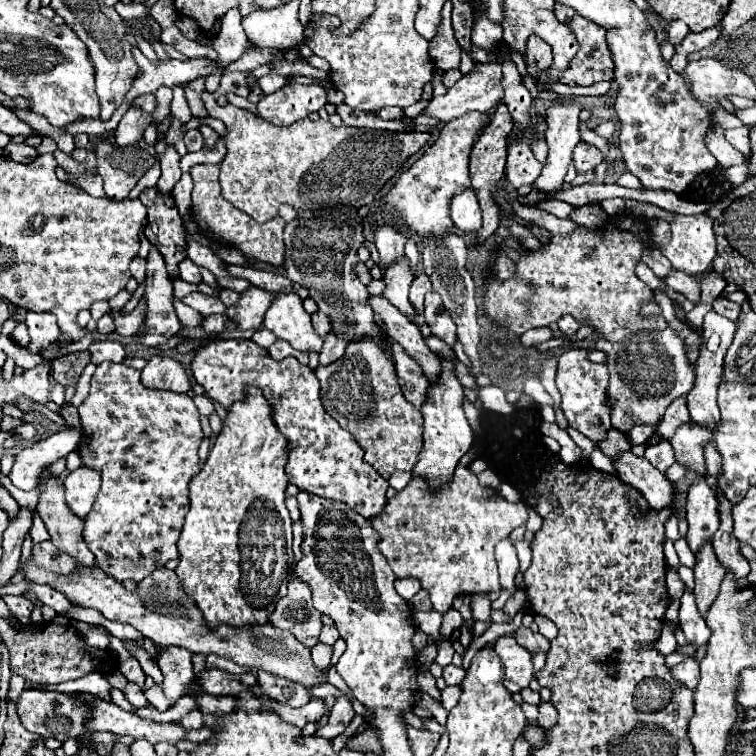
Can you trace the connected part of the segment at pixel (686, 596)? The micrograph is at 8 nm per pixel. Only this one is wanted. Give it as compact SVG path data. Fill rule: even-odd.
M685 587L683 597L681 597L679 621L681 621L681 629L683 629L685 637L691 641L693 647L701 647L701 645L705 645L709 641L711 629L707 627L705 619L699 615L693 591L689 587Z

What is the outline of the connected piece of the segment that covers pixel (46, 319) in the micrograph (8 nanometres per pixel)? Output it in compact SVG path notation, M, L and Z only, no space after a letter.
M27 311L25 317L29 335L31 335L31 345L27 347L31 353L39 353L41 349L47 349L55 343L55 339L59 337L59 327L57 327L57 319L51 313L33 313Z

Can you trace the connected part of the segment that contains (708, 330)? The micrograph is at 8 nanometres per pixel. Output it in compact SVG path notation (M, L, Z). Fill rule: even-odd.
M709 311L705 315L705 321L702 326L703 344L701 345L701 355L695 363L695 387L689 391L687 395L687 409L691 415L691 421L699 423L699 425L717 425L719 423L719 407L717 407L717 387L721 383L723 377L723 357L729 349L729 345L733 343L733 335L735 335L735 323L725 319L723 315Z

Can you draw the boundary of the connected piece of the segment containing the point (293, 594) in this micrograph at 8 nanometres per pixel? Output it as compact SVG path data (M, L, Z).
M293 579L289 581L287 595L277 601L273 613L269 615L269 623L291 631L303 645L311 649L317 643L319 631L323 627L319 617L321 613L313 609L311 589L303 581Z

